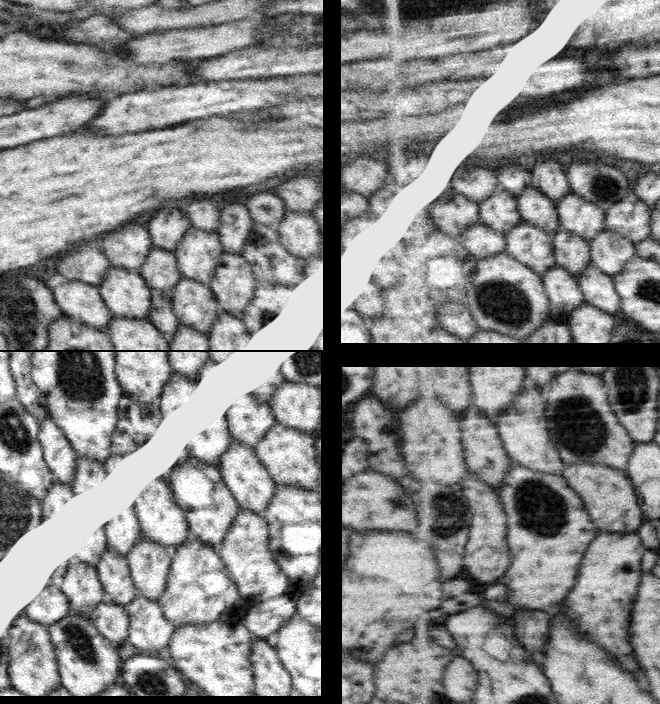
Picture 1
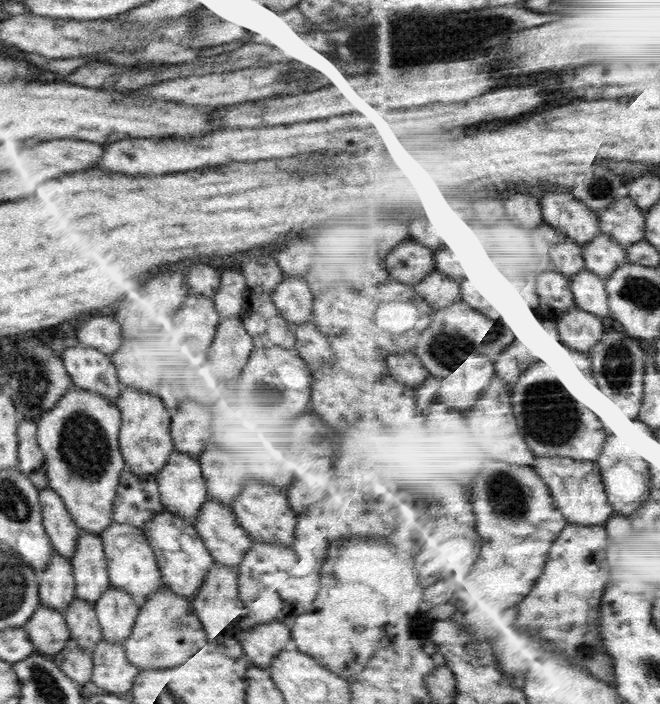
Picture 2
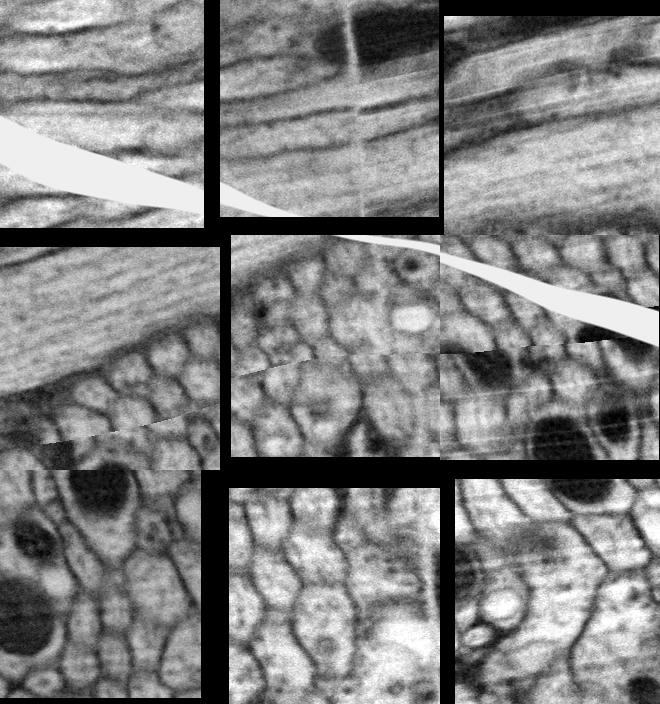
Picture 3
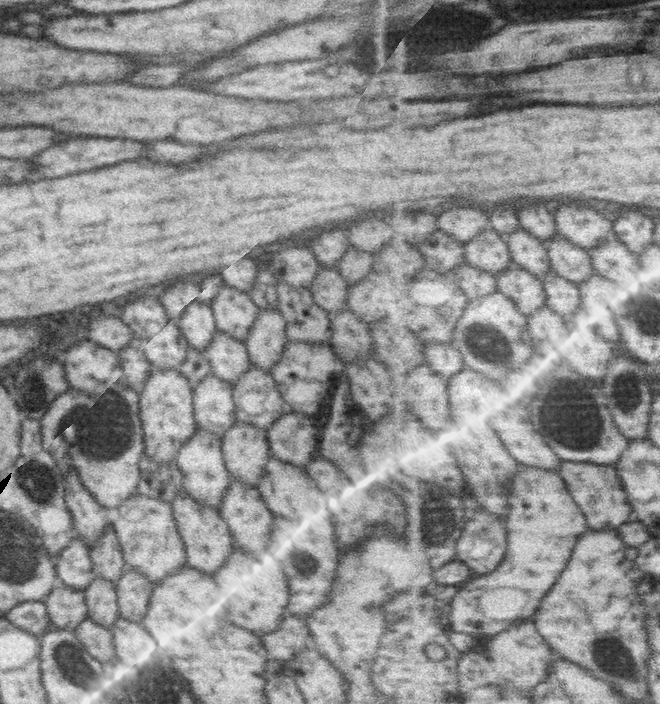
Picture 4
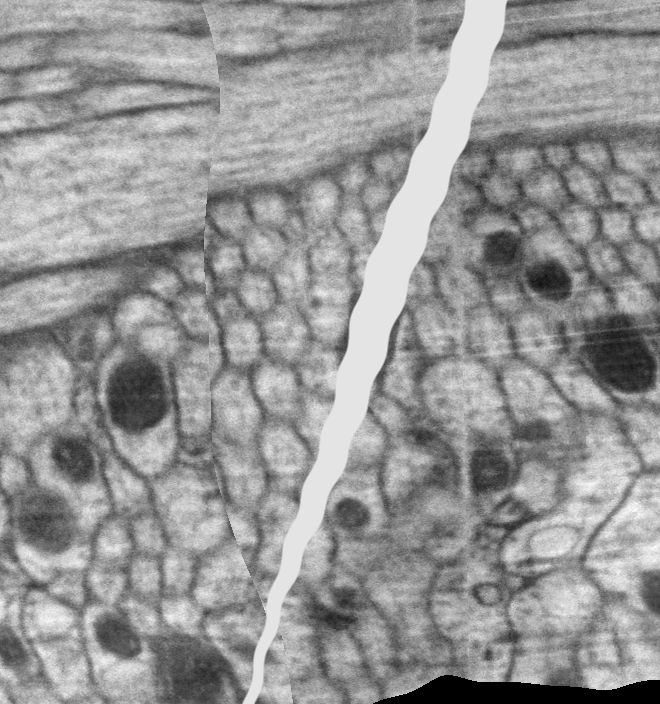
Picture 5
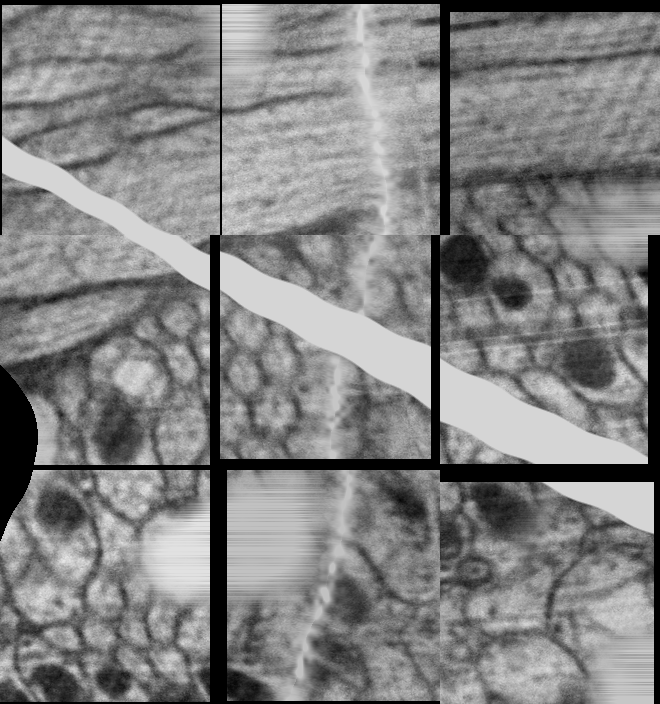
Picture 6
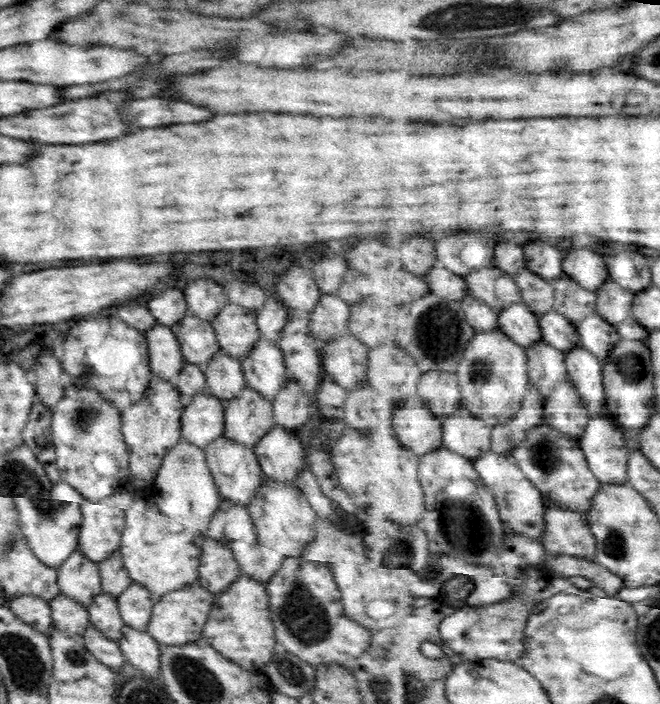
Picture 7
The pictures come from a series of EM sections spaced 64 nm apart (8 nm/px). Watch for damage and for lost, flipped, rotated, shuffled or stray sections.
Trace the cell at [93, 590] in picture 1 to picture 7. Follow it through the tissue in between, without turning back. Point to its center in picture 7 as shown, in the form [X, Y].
[70, 617]

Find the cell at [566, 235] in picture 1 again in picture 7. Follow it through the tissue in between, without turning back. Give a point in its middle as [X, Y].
[557, 329]

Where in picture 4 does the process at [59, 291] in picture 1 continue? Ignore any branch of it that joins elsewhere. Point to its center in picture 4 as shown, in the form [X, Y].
[90, 368]

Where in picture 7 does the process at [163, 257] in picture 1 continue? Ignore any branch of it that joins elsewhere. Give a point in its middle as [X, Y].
[199, 345]

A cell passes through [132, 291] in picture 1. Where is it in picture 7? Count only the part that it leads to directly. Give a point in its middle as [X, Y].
[166, 358]

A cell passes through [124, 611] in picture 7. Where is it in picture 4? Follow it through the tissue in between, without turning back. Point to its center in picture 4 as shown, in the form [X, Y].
[134, 592]

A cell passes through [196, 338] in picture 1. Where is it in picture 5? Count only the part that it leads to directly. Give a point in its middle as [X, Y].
[242, 340]

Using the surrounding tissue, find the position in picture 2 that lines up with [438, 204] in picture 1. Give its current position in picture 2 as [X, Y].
[391, 245]

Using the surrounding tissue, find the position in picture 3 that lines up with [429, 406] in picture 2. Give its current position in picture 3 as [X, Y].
[446, 443]

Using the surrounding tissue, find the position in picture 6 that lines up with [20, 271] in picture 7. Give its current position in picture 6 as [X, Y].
[31, 303]

